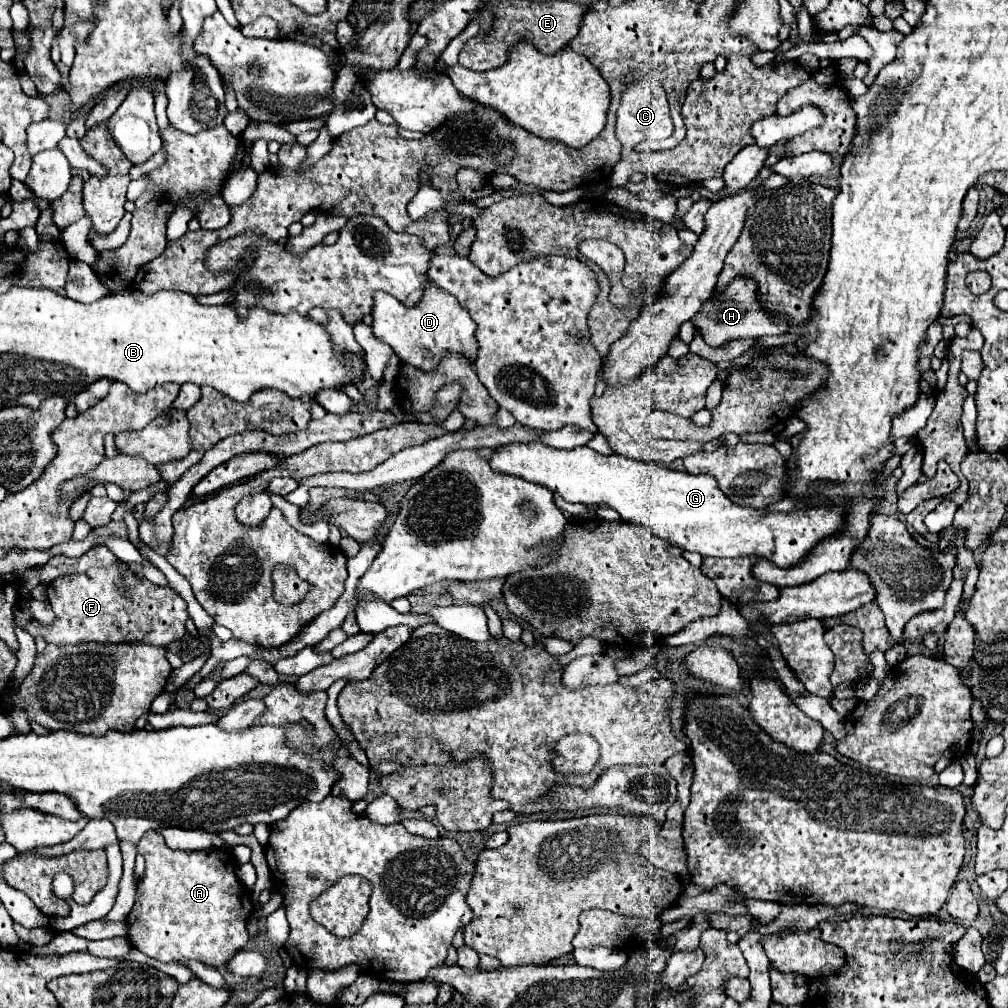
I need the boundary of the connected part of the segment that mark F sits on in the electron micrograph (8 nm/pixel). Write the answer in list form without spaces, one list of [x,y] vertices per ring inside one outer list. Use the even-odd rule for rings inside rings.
[[[121,563],[111,567],[93,567],[79,575],[63,575],[47,587],[49,603],[55,611],[53,625],[41,625],[33,619],[27,601],[15,603],[15,623],[33,637],[43,635],[47,643],[77,645],[85,641],[147,641],[153,645],[169,645],[187,635],[187,603],[171,587],[159,587],[141,573],[125,569]],[[125,581],[125,589],[119,583]]]

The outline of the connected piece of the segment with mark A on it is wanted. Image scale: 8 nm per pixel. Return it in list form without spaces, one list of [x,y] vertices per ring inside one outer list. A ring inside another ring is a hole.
[[[147,831],[137,845],[137,853],[145,855],[147,867],[143,879],[137,883],[137,899],[127,917],[131,945],[157,961],[197,959],[211,967],[227,963],[235,951],[249,941],[247,919],[253,913],[251,891],[235,875],[237,861],[231,851],[173,851],[165,845],[163,835]]]

